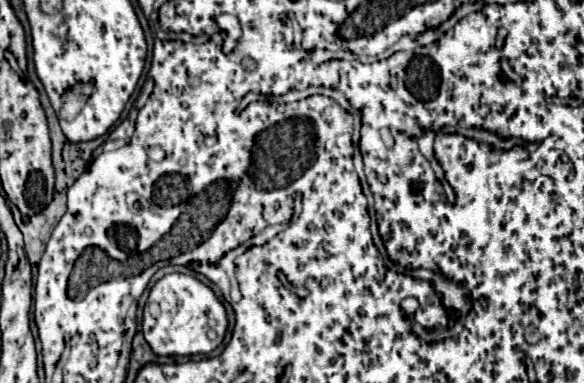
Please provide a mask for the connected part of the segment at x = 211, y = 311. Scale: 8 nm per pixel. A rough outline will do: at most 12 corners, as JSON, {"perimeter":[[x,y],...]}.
{"perimeter":[[190,274],[148,296],[146,342],[162,356],[216,350],[224,304]]}

